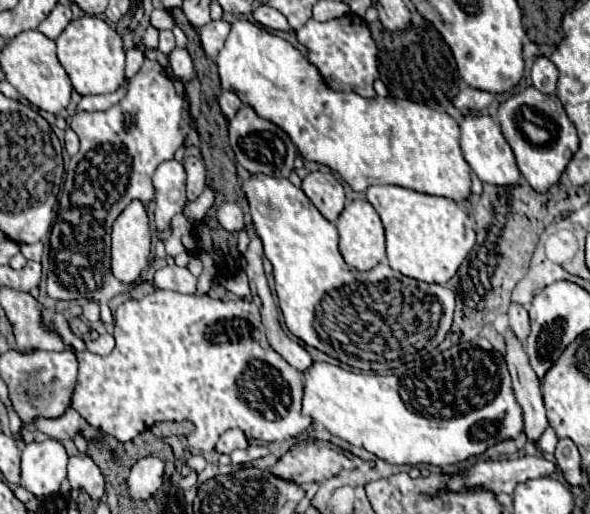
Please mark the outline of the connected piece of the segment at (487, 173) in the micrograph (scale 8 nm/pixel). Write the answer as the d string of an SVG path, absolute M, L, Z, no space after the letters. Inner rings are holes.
M472 110L464 114L464 120L460 122L460 146L462 146L466 162L470 164L470 168L478 174L482 182L498 184L498 186L510 186L520 182L520 172L516 166L512 148L508 146L500 130L500 124L490 114L480 114Z

